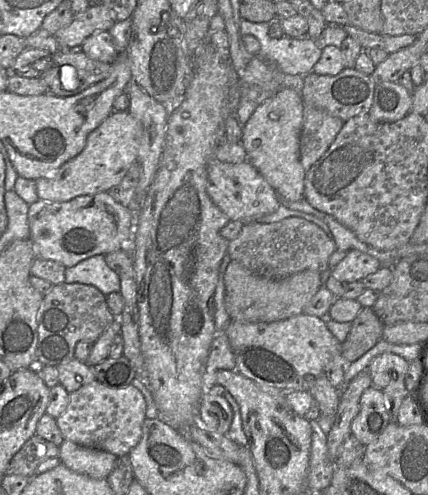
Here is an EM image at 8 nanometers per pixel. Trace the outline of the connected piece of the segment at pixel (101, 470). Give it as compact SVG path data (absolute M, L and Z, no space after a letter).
M64 440L59 450L59 459L63 465L94 479L106 479L118 459L109 452L84 447L69 440Z

